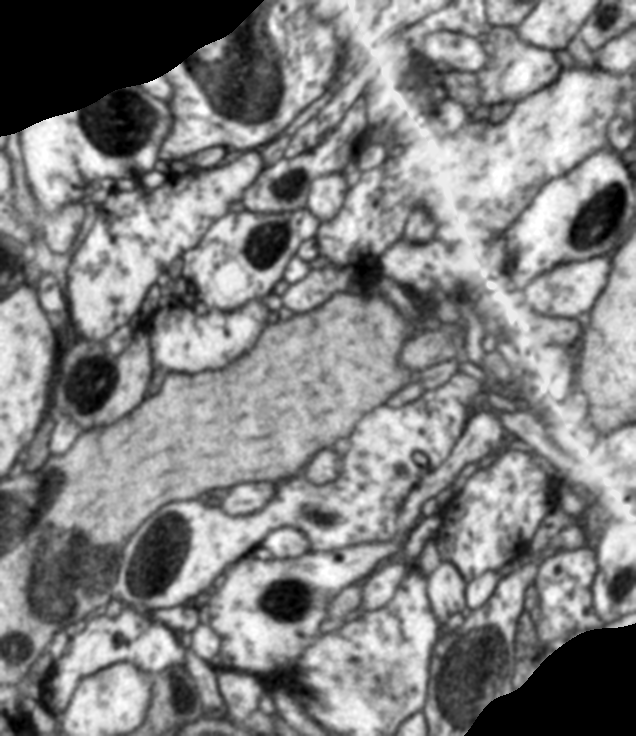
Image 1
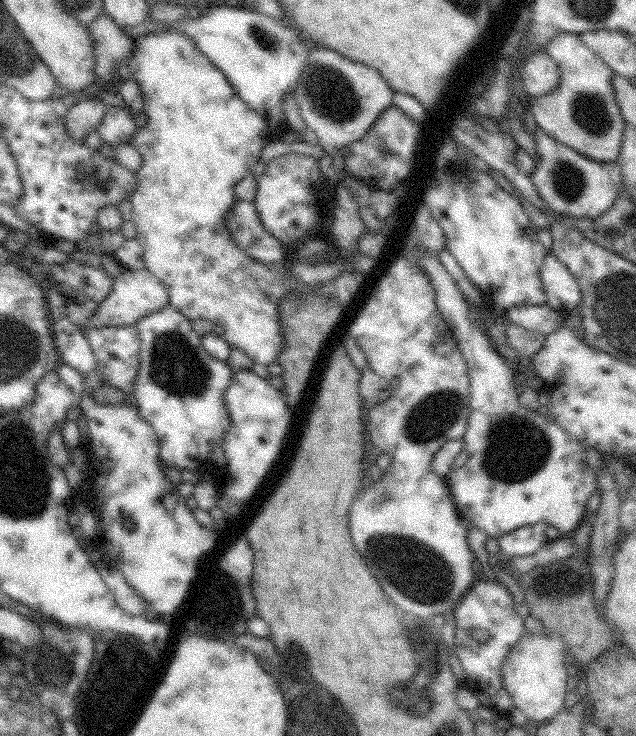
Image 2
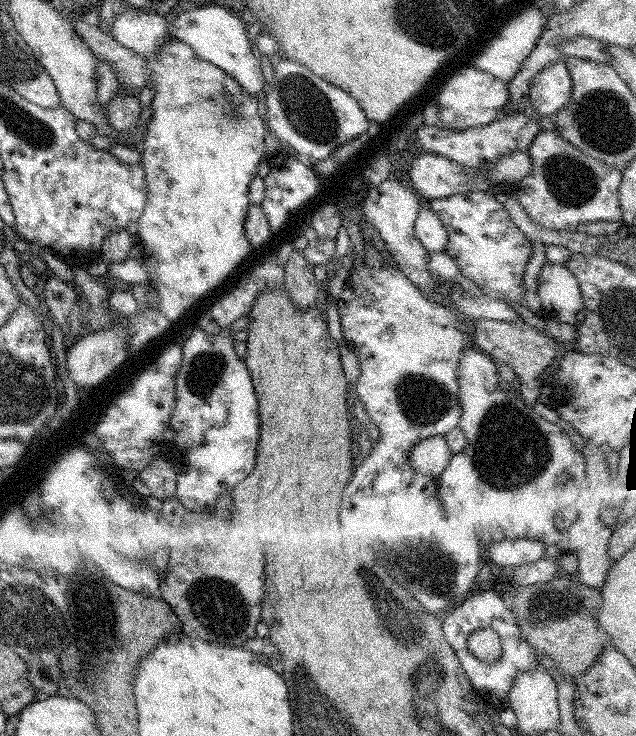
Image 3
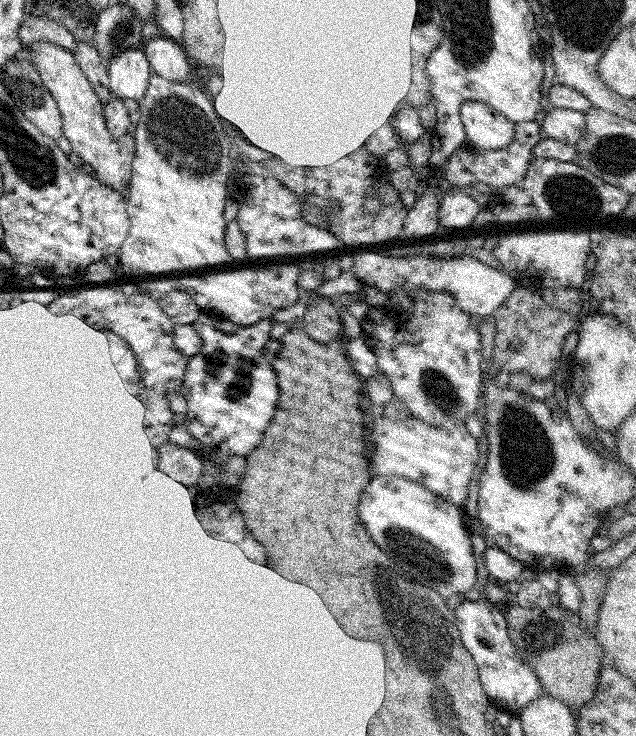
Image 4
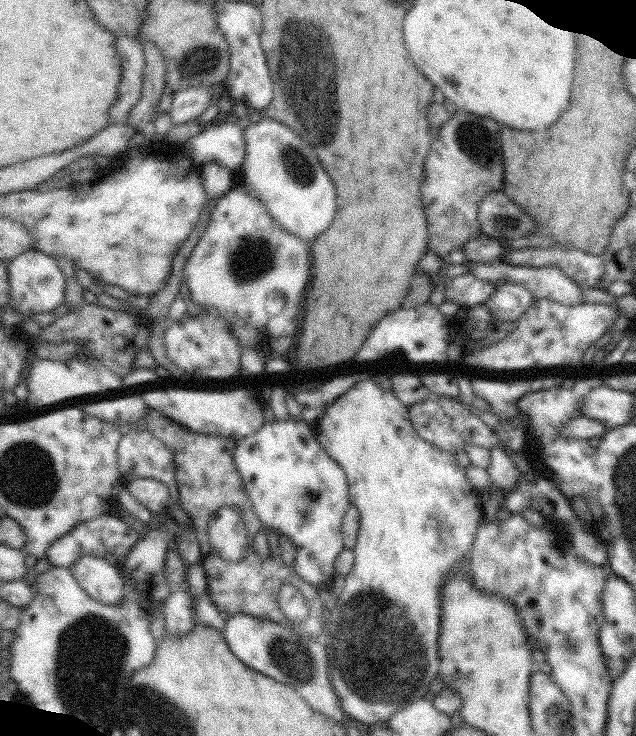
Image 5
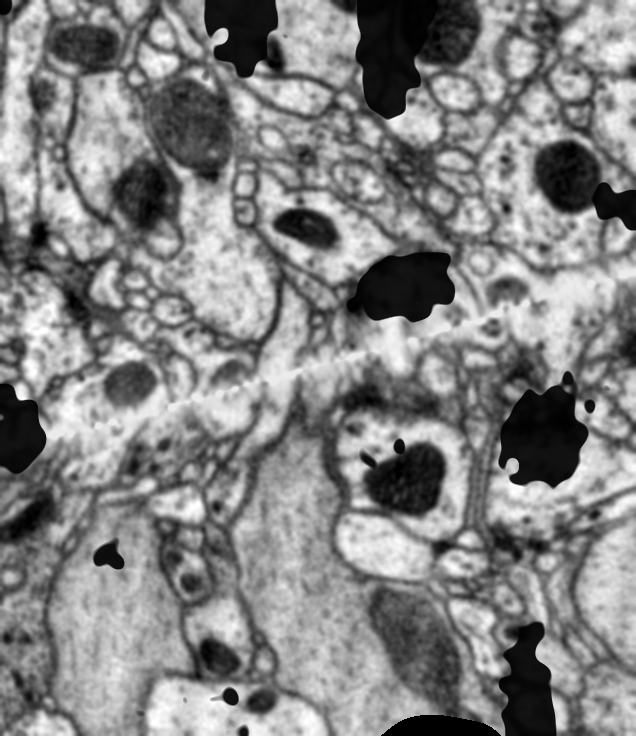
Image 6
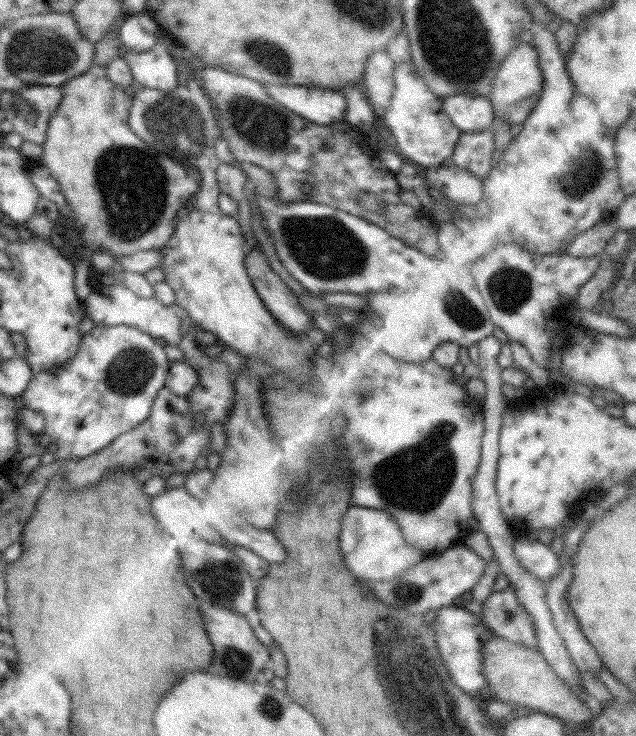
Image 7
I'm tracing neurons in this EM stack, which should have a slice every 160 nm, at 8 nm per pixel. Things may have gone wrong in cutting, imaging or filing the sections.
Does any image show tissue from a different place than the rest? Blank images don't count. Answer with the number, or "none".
none

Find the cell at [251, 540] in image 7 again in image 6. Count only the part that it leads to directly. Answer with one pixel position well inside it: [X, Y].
[184, 504]

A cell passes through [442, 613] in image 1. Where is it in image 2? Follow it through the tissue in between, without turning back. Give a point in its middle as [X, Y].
[541, 318]

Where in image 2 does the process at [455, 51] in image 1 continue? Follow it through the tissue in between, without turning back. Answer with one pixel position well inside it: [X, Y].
[83, 118]

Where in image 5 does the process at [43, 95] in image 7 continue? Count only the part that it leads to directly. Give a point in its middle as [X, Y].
[552, 713]

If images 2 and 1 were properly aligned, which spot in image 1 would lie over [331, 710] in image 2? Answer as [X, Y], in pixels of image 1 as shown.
[2, 528]

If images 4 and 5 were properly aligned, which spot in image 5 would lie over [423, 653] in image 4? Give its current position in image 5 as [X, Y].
[308, 56]

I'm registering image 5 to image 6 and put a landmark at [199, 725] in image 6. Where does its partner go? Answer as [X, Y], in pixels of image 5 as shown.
[516, 78]

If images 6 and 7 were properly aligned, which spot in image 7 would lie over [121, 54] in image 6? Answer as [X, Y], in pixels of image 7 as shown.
[95, 54]

